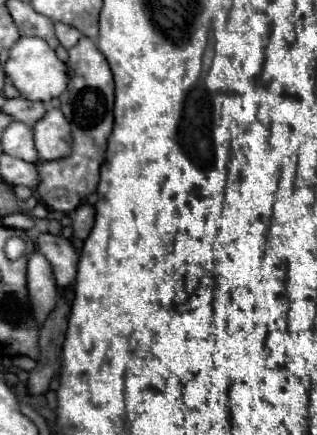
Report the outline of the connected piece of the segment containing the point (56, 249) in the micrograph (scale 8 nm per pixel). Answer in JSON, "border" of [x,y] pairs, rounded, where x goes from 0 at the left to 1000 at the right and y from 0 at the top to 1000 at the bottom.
{"border":[[[136,536],[117,549],[123,582],[142,586],[142,595],[161,605],[167,641],[186,664],[211,664],[243,632],[243,582],[230,563],[205,545],[174,545],[161,536]]]}

